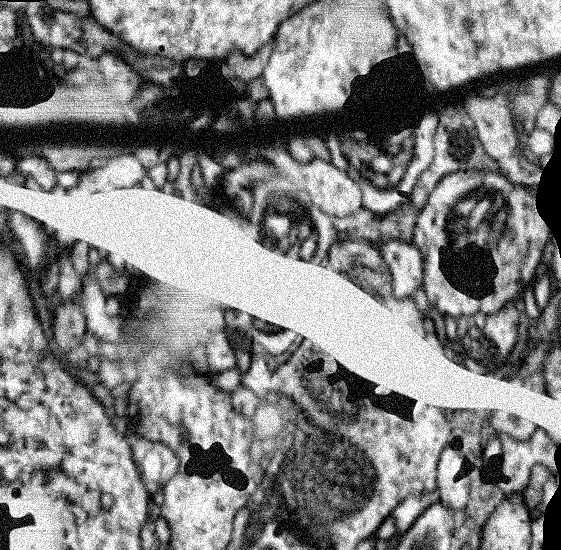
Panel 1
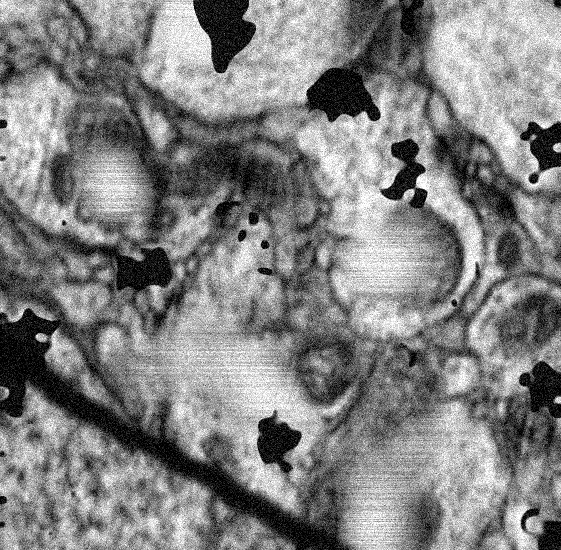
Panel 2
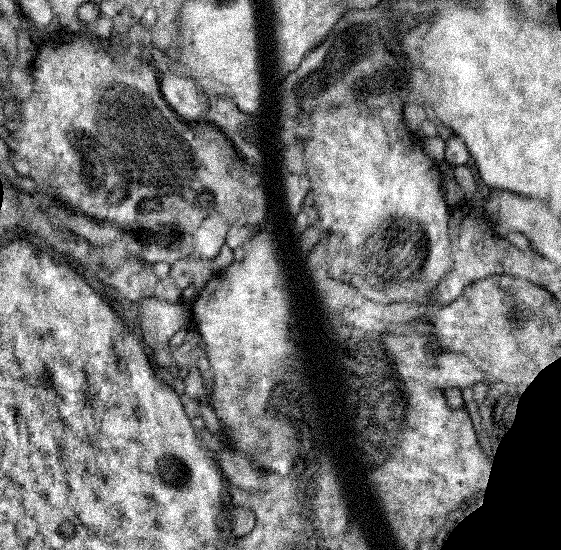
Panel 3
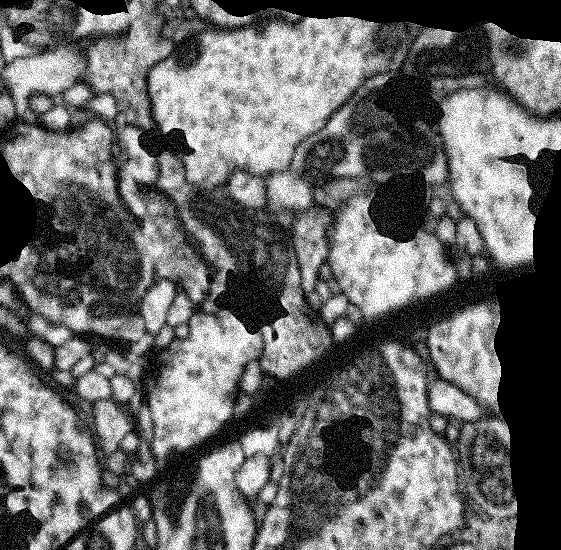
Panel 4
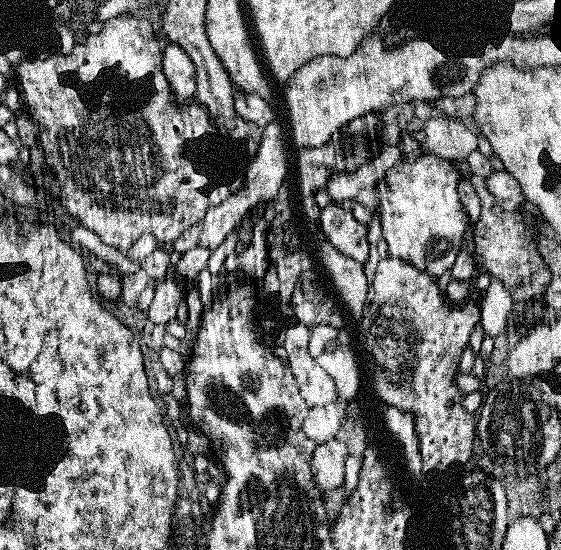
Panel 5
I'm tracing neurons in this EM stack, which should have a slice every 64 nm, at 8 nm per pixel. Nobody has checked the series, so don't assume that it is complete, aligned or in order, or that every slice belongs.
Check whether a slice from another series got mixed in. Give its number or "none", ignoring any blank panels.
none

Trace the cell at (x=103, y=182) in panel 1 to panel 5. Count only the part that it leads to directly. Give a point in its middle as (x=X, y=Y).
(x=326, y=94)

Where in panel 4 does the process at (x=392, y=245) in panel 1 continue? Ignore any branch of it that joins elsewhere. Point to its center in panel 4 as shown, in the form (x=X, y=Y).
(x=443, y=399)

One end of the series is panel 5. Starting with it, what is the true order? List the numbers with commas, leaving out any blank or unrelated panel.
5, 4, 3, 2, 1

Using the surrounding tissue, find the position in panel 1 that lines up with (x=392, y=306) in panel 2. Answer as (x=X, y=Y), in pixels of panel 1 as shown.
(x=348, y=180)

